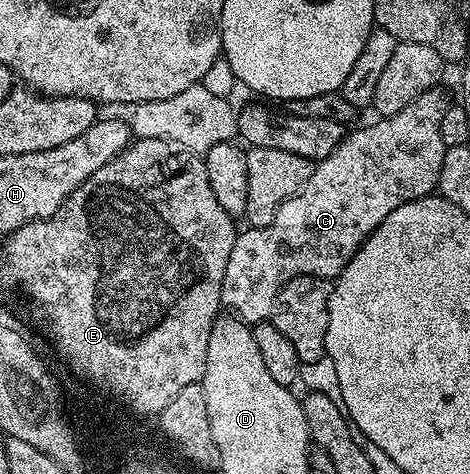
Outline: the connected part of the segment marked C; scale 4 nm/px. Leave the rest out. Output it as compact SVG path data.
M434 88L415 96L407 108L395 112L395 116L378 117L370 126L350 129L326 158L314 165L311 180L295 196L291 196L275 212L275 220L266 226L249 226L238 233L235 248L227 259L227 272L223 272L221 305L232 317L250 324L273 317L275 296L295 276L319 276L335 280L347 268L347 264L361 250L362 244L404 202L430 197L437 190L439 168L443 168L443 156L447 147L439 136L439 124L443 112L451 104L451 98Z

